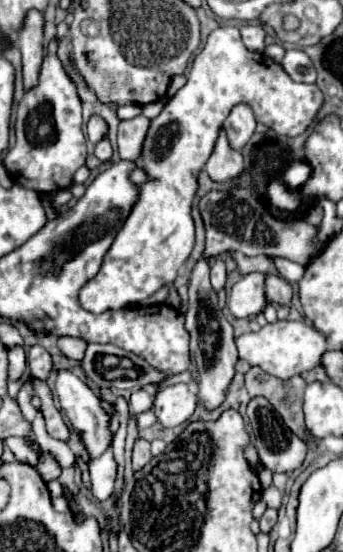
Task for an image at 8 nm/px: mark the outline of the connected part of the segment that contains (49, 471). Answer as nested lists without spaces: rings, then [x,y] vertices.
[[[33,443],[31,445],[35,451],[37,451],[37,455],[39,455],[39,463],[37,463],[37,469],[39,469],[39,473],[41,473],[41,477],[49,483],[49,481],[53,481],[53,479],[57,479],[59,475],[61,475],[61,467],[57,465],[57,461],[51,457],[51,455],[43,455],[43,453],[39,453],[39,447],[37,447],[37,443]]]

